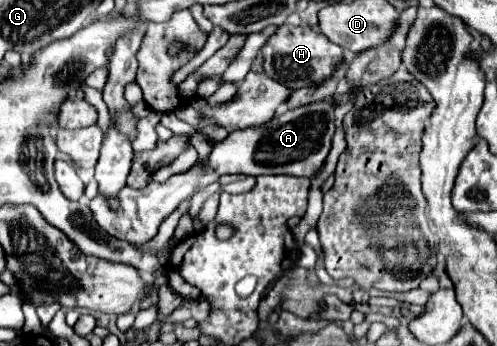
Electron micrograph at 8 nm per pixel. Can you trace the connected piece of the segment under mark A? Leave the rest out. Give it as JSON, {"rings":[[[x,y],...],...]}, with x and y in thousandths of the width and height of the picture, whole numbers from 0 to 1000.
{"rings":[[[660,277],[648,295],[620,301],[608,312],[575,318],[555,329],[539,358],[515,370],[487,370],[459,387],[455,405],[431,422],[427,445],[414,462],[398,462],[378,497],[346,509],[338,526],[318,532],[302,526],[286,549],[249,543],[241,555],[241,601],[221,607],[209,566],[193,566],[181,584],[181,607],[189,636],[209,659],[221,682],[241,682],[245,694],[266,694],[266,705],[290,705],[306,682],[314,682],[318,653],[330,630],[338,630],[370,578],[382,578],[394,555],[439,526],[451,503],[491,503],[491,509],[523,509],[523,503],[579,503],[579,509],[612,509],[636,514],[648,497],[652,462],[664,439],[668,393],[672,393],[672,283]]]}

